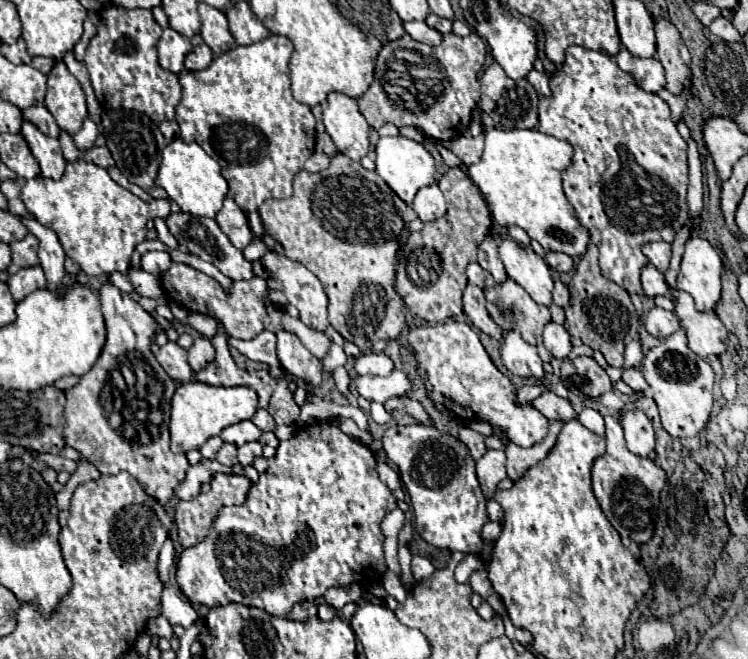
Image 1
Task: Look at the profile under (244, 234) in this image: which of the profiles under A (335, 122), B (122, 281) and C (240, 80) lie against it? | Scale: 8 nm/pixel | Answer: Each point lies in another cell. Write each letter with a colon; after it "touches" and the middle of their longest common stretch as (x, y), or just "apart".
A: apart
B: apart
C: touches (236, 203)

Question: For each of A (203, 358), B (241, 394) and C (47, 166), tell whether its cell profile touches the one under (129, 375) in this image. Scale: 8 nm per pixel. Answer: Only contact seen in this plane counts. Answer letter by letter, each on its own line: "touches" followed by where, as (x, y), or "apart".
A: apart
B: touches (169, 422)
C: apart

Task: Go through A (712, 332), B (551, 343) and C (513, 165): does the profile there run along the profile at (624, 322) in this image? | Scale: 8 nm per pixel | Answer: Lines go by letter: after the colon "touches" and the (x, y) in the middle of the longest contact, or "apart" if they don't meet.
A: apart
B: touches (567, 330)
C: touches (585, 248)

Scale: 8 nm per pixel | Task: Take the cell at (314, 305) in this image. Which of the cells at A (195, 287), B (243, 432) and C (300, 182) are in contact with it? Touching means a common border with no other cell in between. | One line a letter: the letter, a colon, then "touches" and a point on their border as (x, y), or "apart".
A: touches (311, 327)
B: apart
C: touches (309, 271)

